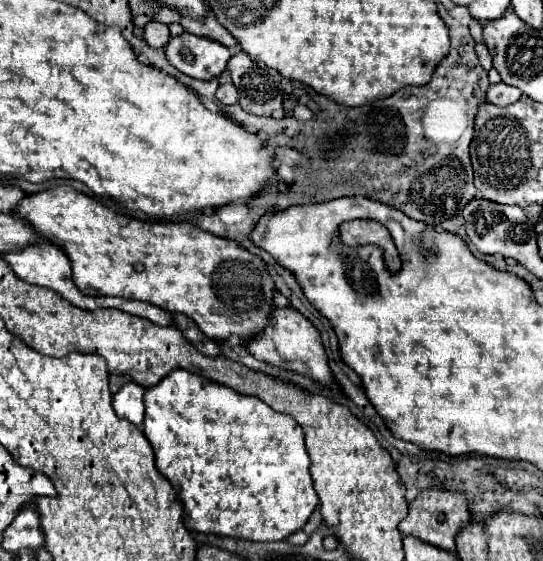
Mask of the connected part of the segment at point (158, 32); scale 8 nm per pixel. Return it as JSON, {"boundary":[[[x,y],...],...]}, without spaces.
{"boundary":[[[150,21],[146,27],[144,27],[144,41],[154,47],[154,49],[160,49],[168,43],[170,39],[170,31],[168,31],[168,25],[162,25],[162,23],[156,23],[156,21]]]}

